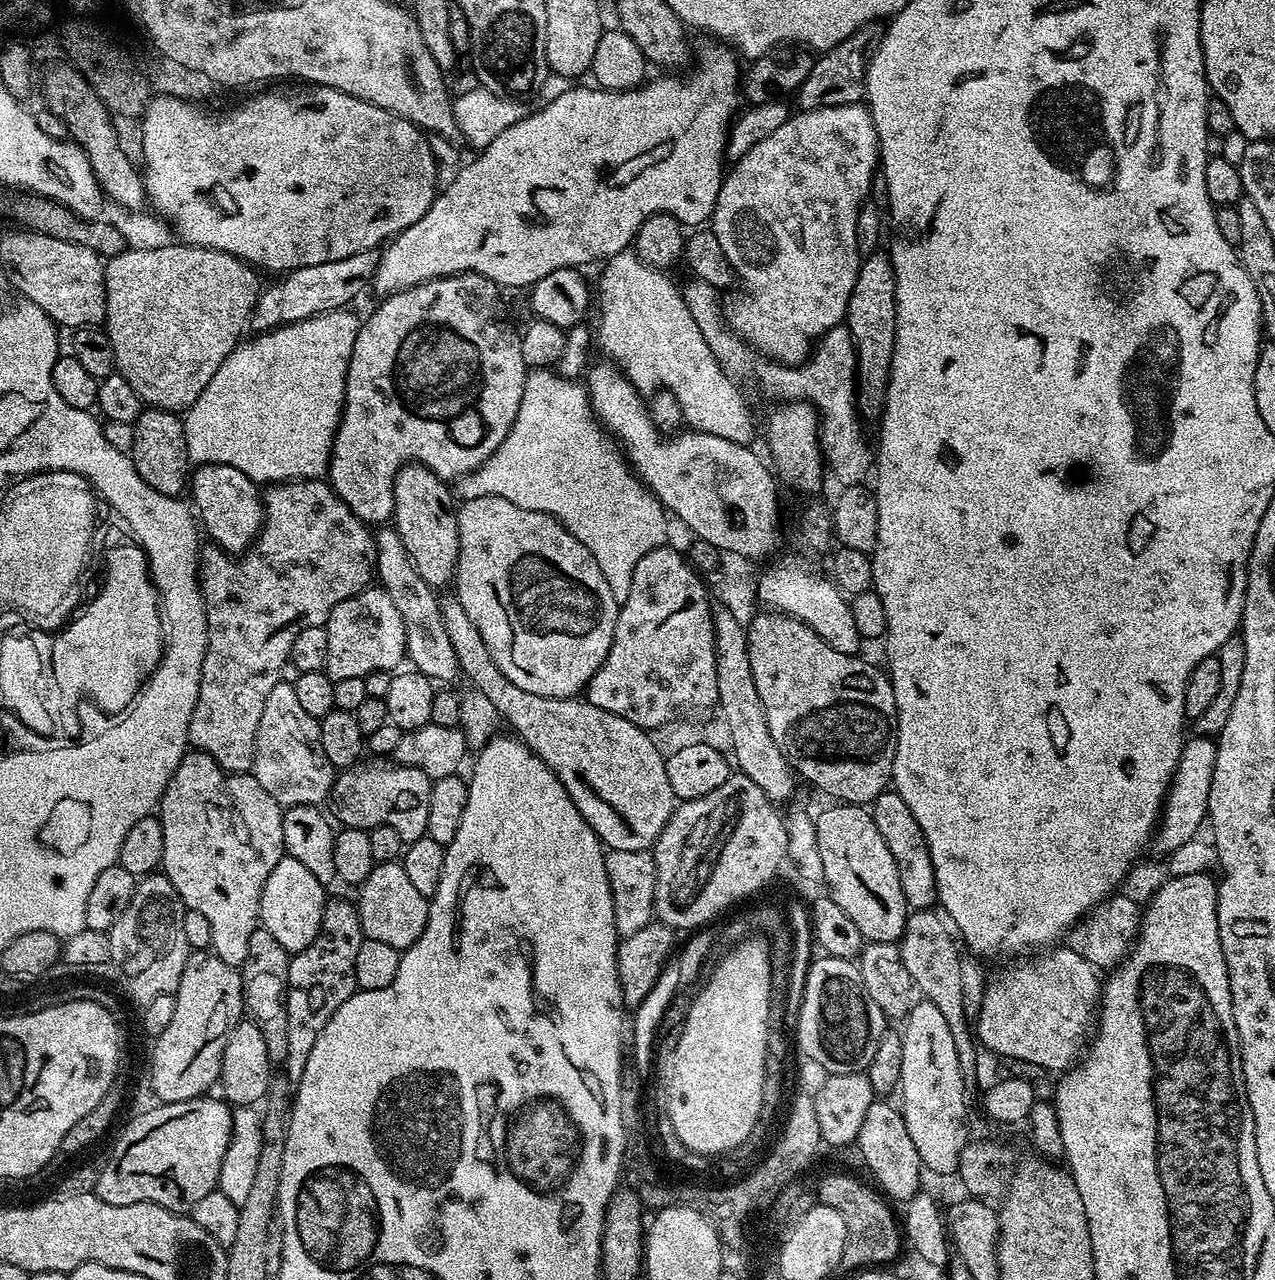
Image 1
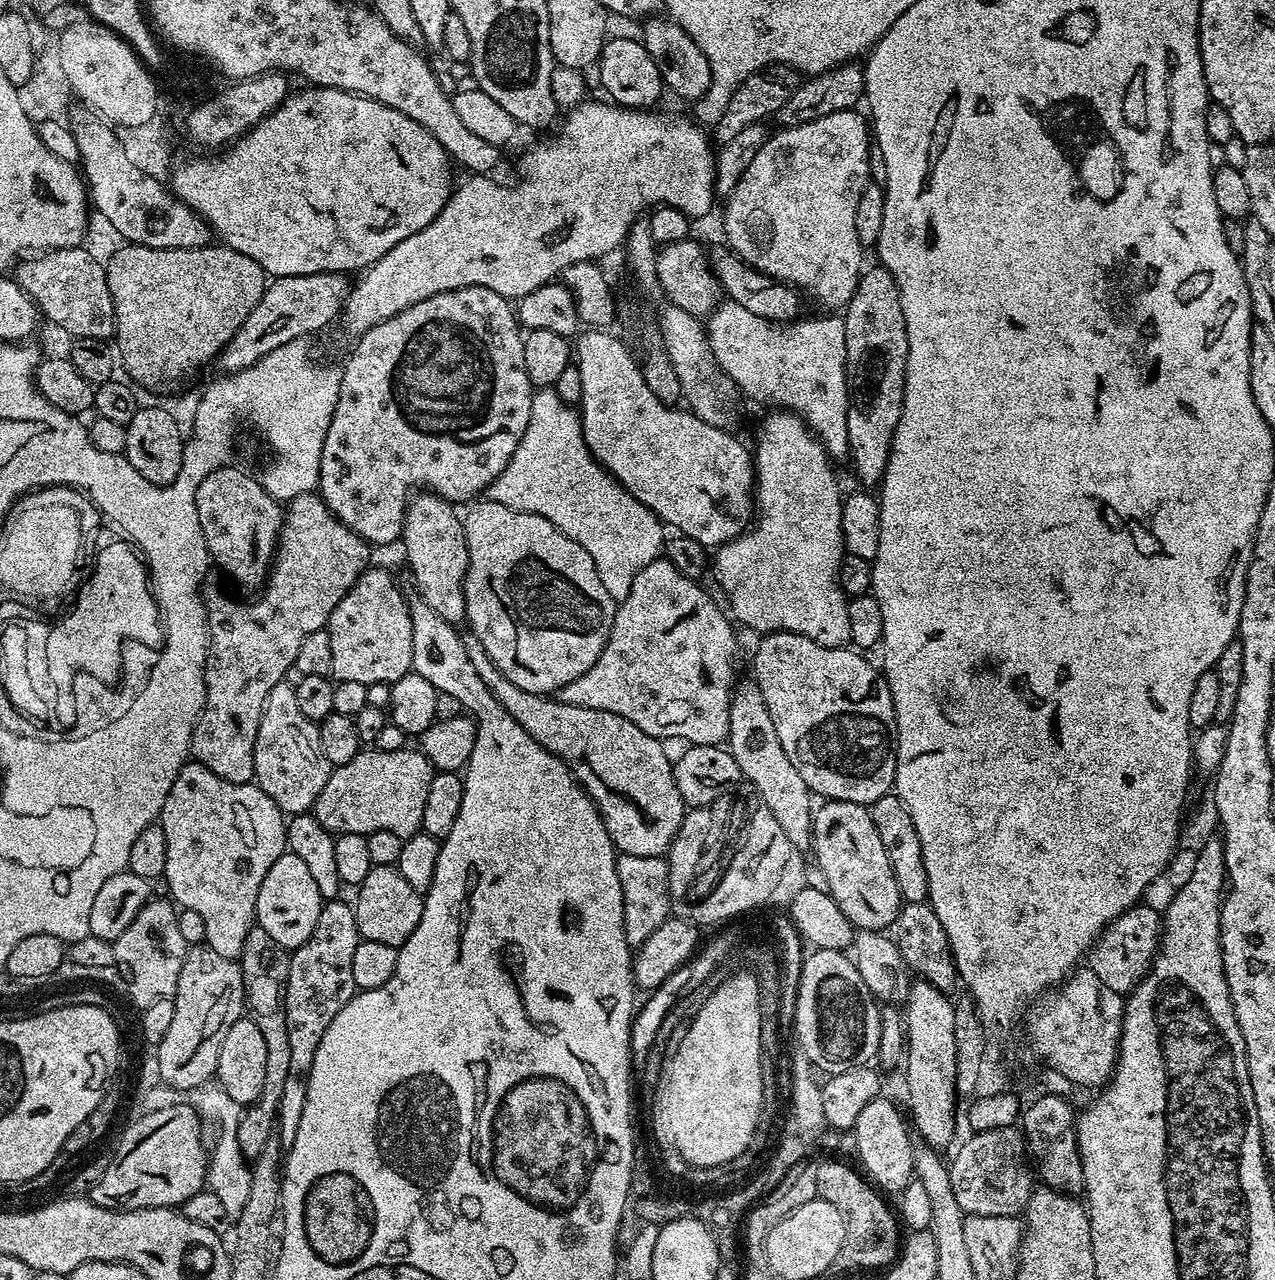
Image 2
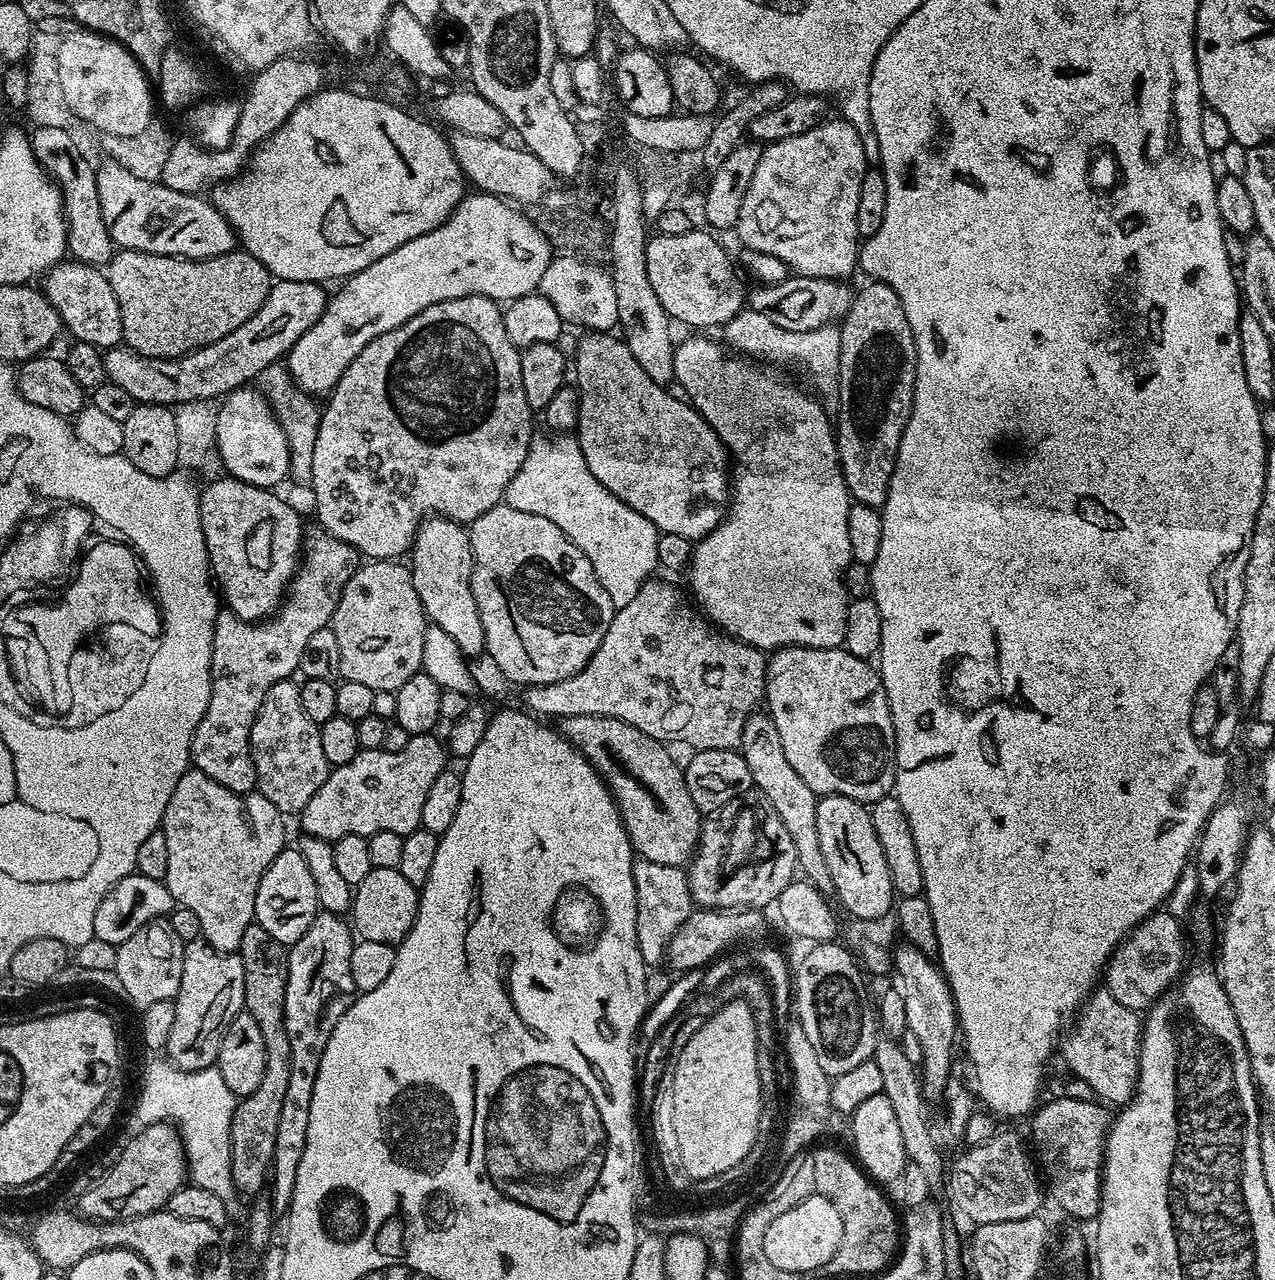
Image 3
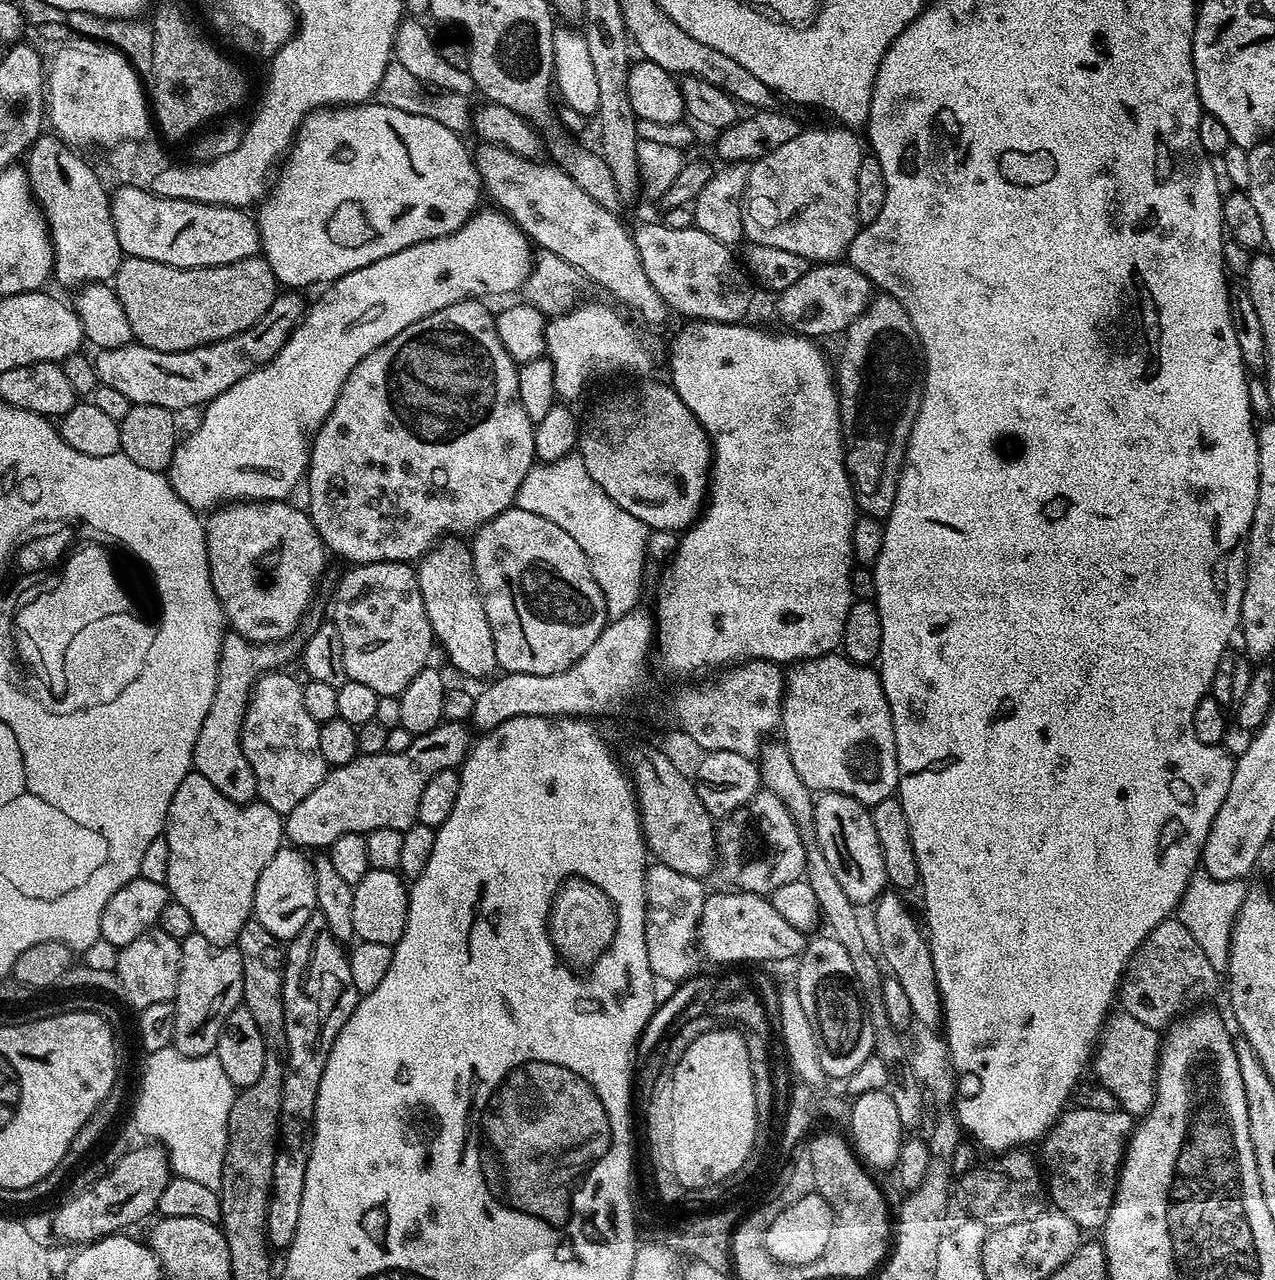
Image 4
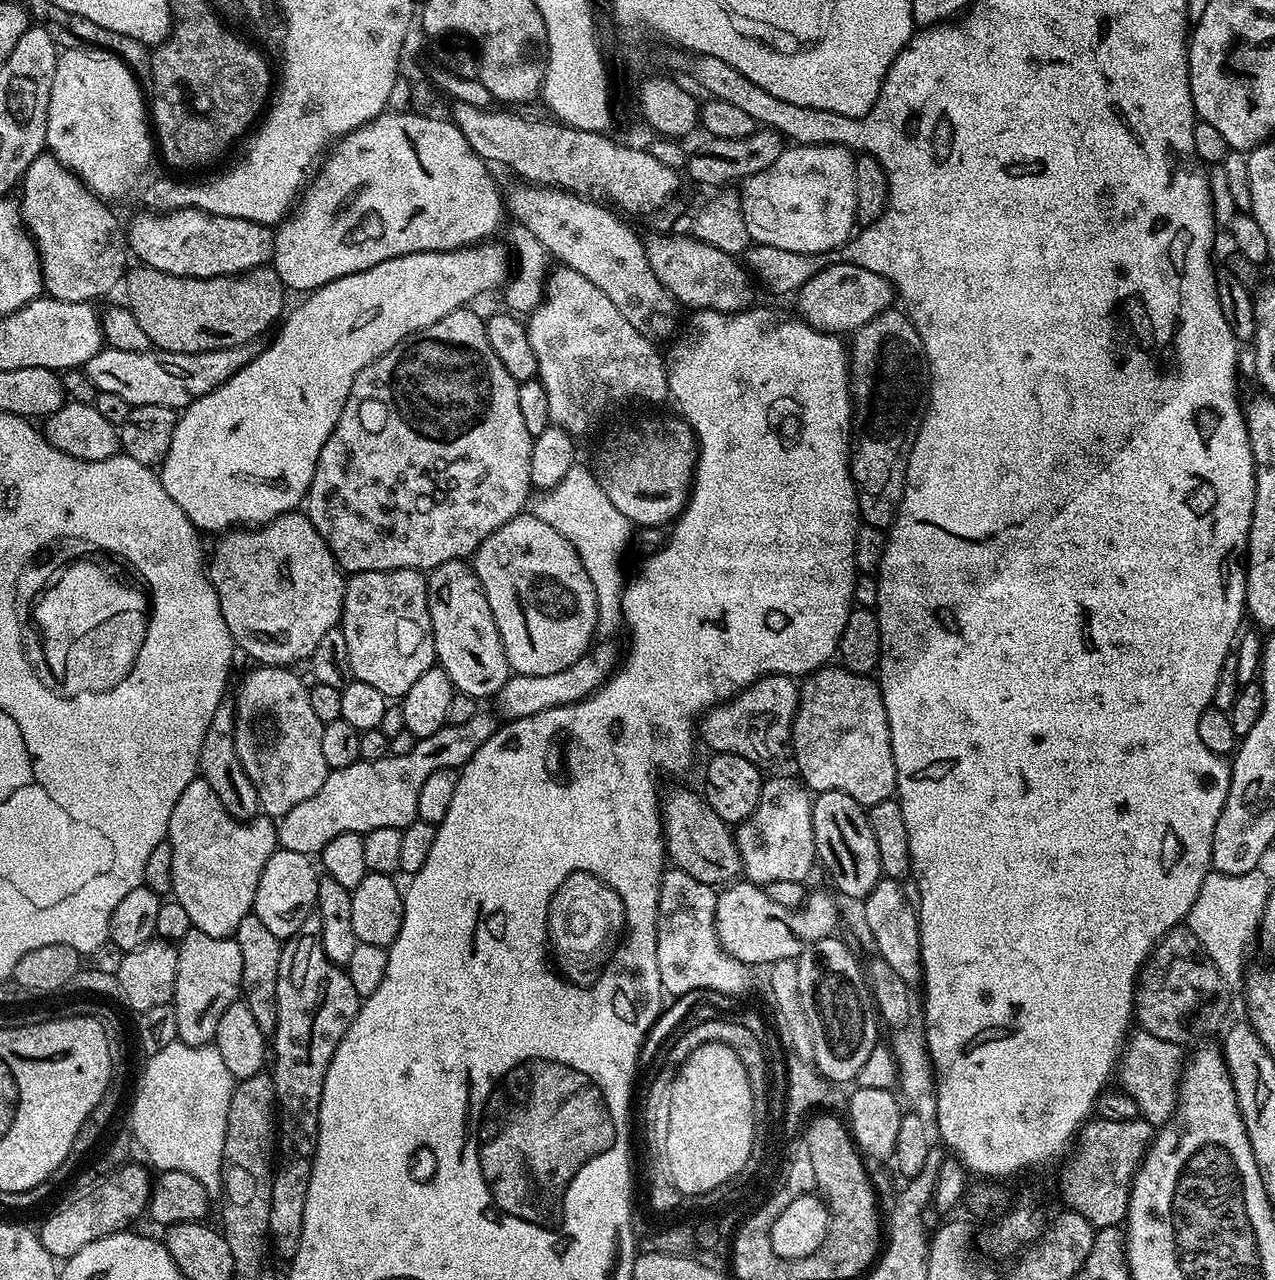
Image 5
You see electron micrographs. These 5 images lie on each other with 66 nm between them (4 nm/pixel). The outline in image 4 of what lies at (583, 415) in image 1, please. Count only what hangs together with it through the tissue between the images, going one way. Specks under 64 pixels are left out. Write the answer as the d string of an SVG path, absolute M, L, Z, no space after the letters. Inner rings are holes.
M569 454L549 464L533 463L518 486L514 504L522 510L530 510L530 514L538 514L540 520L554 522L554 526L566 530L566 534L570 534L570 538L582 546L586 562L590 562L594 582L598 582L604 595L609 621L622 618L641 603L640 583L644 580L644 560L648 556L646 542L650 529L634 518L634 514L626 514L626 510L622 510L622 506L618 506L618 502L614 502L614 498L610 498L606 490L594 482L594 478L590 478L590 470L586 470L586 462L582 462L579 454Z

